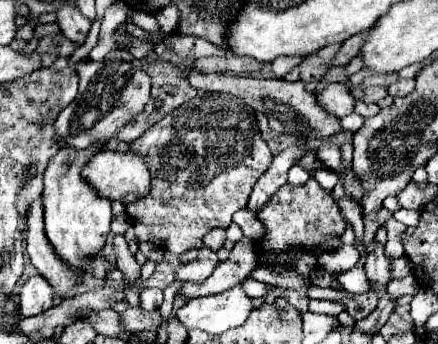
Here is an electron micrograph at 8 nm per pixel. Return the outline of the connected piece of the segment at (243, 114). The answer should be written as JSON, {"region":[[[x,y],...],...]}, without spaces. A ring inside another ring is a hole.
{"region":[[[206,92],[188,100],[188,104],[182,104],[180,108],[172,110],[164,120],[154,124],[142,138],[130,144],[130,152],[142,154],[152,176],[148,196],[136,204],[126,206],[126,214],[134,220],[136,236],[140,238],[140,242],[150,242],[162,250],[176,254],[186,250],[200,250],[197,260],[182,265],[176,271],[177,280],[202,283],[212,274],[218,263],[218,257],[216,252],[204,246],[204,234],[210,232],[212,228],[230,226],[232,214],[240,208],[246,208],[254,184],[270,166],[272,154],[256,126],[258,126],[256,114],[252,106],[246,106],[246,102],[234,98],[232,94]]]}

